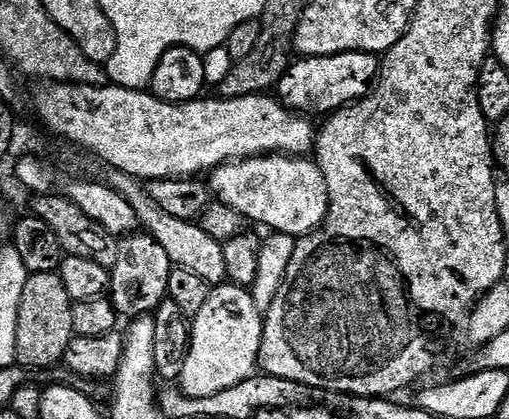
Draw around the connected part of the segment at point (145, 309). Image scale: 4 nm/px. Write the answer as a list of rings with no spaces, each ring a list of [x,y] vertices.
[[[135,233],[118,239],[116,265],[110,268],[110,289],[108,299],[119,316],[127,315],[127,320],[141,319],[144,315],[154,315],[168,296],[168,277],[172,264],[168,253],[164,253],[160,241],[145,233]]]

